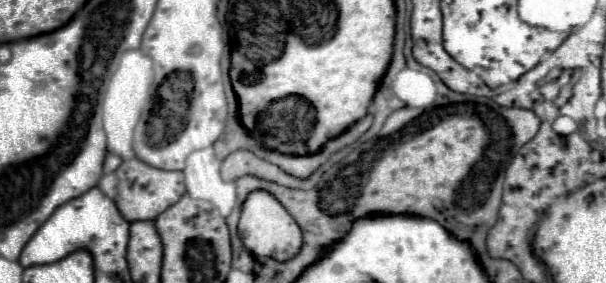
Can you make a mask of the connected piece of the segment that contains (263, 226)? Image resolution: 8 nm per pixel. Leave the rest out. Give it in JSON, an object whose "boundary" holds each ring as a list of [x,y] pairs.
{"boundary":[[[256,189],[246,197],[242,205],[238,233],[242,237],[244,247],[258,259],[274,257],[278,261],[286,261],[294,257],[294,253],[298,253],[302,245],[302,233],[298,229],[298,223],[290,217],[290,213],[286,213],[286,209],[280,205],[280,201],[272,193],[262,189]]]}

